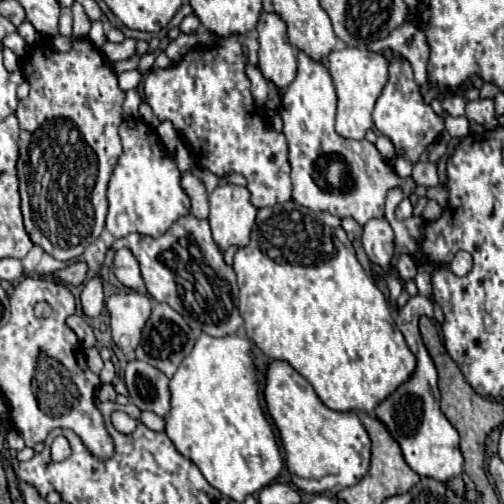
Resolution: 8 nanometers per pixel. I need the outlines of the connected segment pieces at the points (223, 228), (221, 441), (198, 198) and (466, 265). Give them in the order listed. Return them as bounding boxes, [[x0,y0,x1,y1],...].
[[210,184,256,250],[164,334,284,502],[180,170,208,218],[451,251,472,276]]

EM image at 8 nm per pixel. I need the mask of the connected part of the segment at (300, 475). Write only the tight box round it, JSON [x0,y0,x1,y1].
[264,360,370,492]

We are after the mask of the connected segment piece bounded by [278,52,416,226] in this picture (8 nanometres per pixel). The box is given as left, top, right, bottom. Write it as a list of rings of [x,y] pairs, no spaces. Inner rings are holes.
[[[298,52],[298,74],[294,82],[286,88],[282,96],[280,106],[280,118],[284,122],[282,134],[288,140],[288,162],[290,162],[290,178],[292,178],[292,200],[314,210],[326,210],[332,216],[344,218],[352,216],[360,226],[364,226],[370,218],[384,218],[384,202],[386,194],[392,188],[404,190],[406,196],[410,196],[416,188],[412,178],[400,178],[396,170],[382,158],[382,154],[376,150],[374,144],[368,140],[348,140],[336,134],[334,130],[334,116],[336,116],[336,92],[332,78],[328,74],[328,66],[324,60],[316,62],[314,58],[308,58],[308,54]]]

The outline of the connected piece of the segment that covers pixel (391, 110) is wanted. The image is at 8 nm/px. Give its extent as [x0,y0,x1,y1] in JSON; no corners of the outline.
[372,56,444,164]

